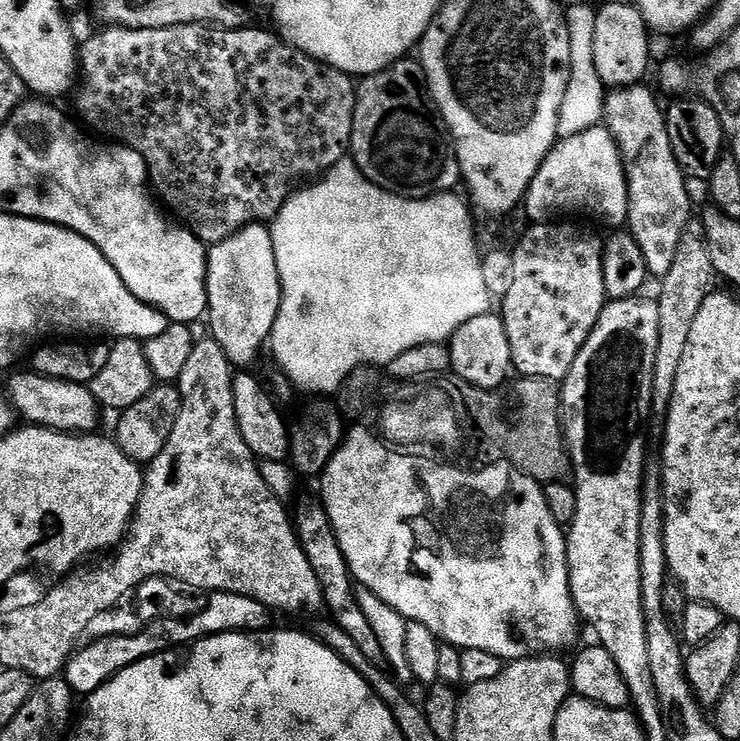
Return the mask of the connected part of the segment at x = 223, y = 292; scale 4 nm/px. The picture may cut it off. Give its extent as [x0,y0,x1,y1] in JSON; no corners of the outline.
[206,224,280,366]

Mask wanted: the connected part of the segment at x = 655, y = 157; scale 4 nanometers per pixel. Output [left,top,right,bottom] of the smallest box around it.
[619,144,688,278]

